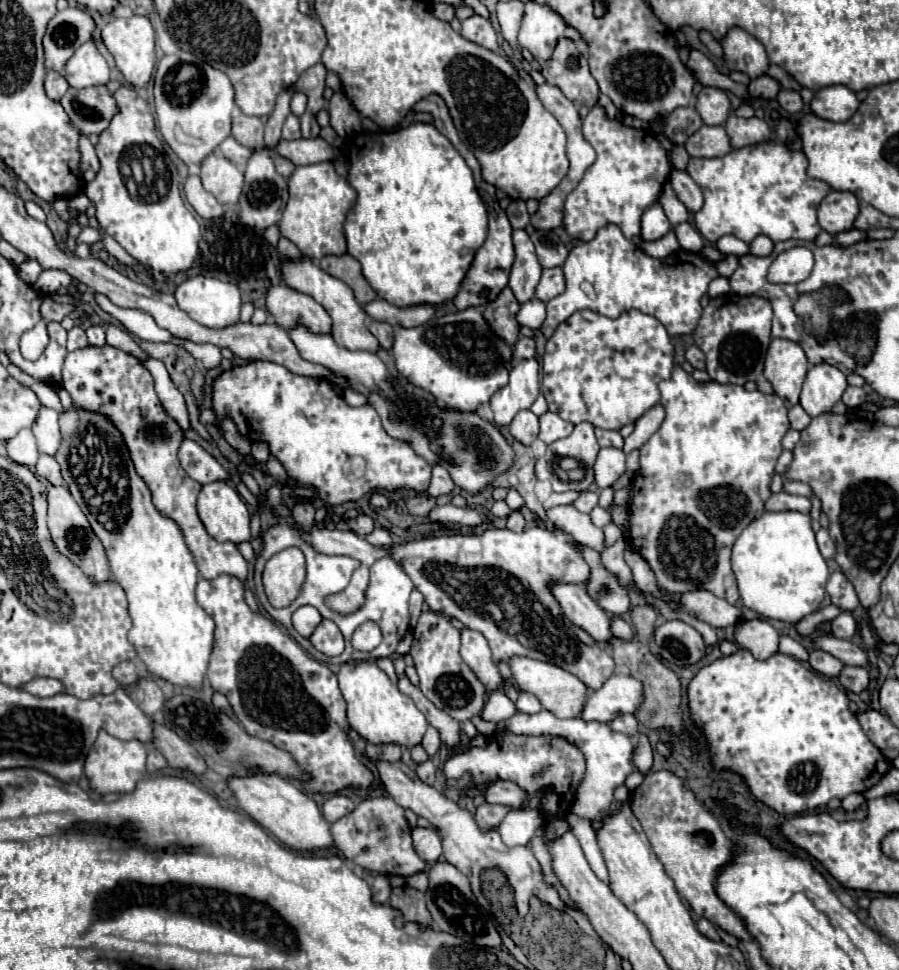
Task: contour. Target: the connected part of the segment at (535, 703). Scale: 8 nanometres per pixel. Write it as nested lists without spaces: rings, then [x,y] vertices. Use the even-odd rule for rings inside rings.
[[[520,692],[516,708],[518,708],[518,712],[524,712],[524,714],[536,714],[536,712],[542,710],[542,704],[540,704],[540,700],[534,694]]]

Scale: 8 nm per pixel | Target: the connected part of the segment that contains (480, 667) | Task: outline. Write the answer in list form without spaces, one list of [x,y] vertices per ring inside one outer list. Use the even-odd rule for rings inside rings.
[[[470,628],[462,630],[460,656],[470,666],[470,670],[478,676],[478,680],[484,684],[488,694],[504,688],[504,676],[498,672],[498,666],[492,660],[490,646],[480,632]]]

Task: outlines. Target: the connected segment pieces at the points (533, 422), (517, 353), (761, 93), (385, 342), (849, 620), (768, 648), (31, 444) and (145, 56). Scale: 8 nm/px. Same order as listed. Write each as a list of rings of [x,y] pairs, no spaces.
[[[520,410],[512,424],[510,424],[510,434],[518,440],[518,442],[524,442],[526,446],[532,444],[536,438],[538,438],[538,416],[532,414],[530,410]]]
[[[520,336],[518,342],[514,344],[512,358],[514,358],[514,362],[524,360],[524,358],[534,358],[534,350],[536,350],[534,340],[532,340],[532,338],[524,338],[524,336]]]
[[[764,76],[764,78],[756,78],[748,84],[748,94],[752,98],[762,98],[762,100],[772,100],[776,98],[780,92],[780,84],[770,78],[770,76]]]
[[[370,320],[370,322],[368,322],[368,328],[370,328],[370,332],[378,338],[378,342],[380,342],[380,346],[382,346],[382,348],[386,348],[386,350],[390,350],[390,348],[392,348],[394,330],[392,330],[392,326],[390,326],[388,322]]]
[[[842,612],[838,618],[832,620],[832,634],[844,640],[852,640],[858,630],[858,624],[852,616],[852,612]]]
[[[764,618],[742,620],[734,628],[734,640],[752,652],[754,658],[770,658],[778,652],[778,632],[776,628]]]
[[[24,428],[20,430],[14,438],[10,438],[6,442],[6,450],[8,450],[8,458],[18,462],[18,464],[24,464],[28,468],[34,468],[36,466],[36,460],[38,460],[38,450],[36,450],[36,440],[32,438],[32,430],[30,428]]]
[[[128,16],[128,18],[114,18],[102,28],[102,40],[108,52],[114,56],[116,68],[122,72],[124,80],[134,88],[142,88],[148,84],[154,72],[154,30],[146,16]]]

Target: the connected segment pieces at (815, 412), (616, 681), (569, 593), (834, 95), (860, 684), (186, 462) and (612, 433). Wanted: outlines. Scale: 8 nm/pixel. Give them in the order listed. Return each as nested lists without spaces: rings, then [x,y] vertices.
[[[816,364],[808,370],[802,386],[800,404],[814,418],[828,412],[844,394],[846,376],[832,364]]]
[[[614,674],[602,684],[602,688],[586,696],[580,718],[592,722],[610,722],[618,714],[634,712],[634,708],[640,702],[642,702],[642,684],[632,676]]]
[[[550,582],[550,592],[554,594],[556,602],[562,608],[562,614],[582,630],[586,630],[594,640],[608,644],[610,632],[610,618],[608,614],[588,596],[582,584],[568,584],[568,582]]]
[[[828,86],[814,94],[810,108],[816,116],[832,122],[846,122],[858,110],[860,102],[846,86]]]
[[[844,666],[844,670],[840,672],[840,682],[842,686],[852,692],[852,694],[860,694],[862,690],[868,688],[868,668],[862,666]]]
[[[182,440],[178,450],[178,460],[184,472],[194,478],[200,484],[210,484],[216,480],[230,480],[232,483],[241,482],[240,474],[228,474],[202,446],[198,446],[194,440]]]
[[[596,428],[596,440],[600,446],[614,446],[614,448],[622,448],[624,440],[616,430],[602,430]]]

